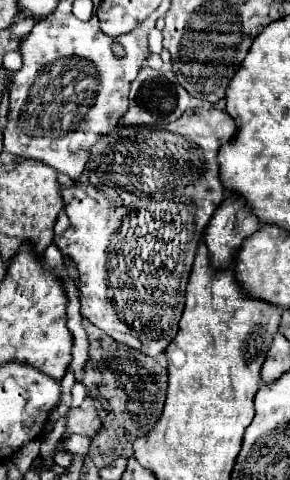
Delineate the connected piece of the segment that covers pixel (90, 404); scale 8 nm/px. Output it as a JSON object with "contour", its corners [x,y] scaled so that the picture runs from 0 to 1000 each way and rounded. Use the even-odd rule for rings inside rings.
{"contour":[[[297,829],[269,850],[248,850],[234,858],[221,904],[290,904],[317,913],[331,900],[345,900],[345,892],[352,892],[352,879],[324,850],[324,833]]]}

